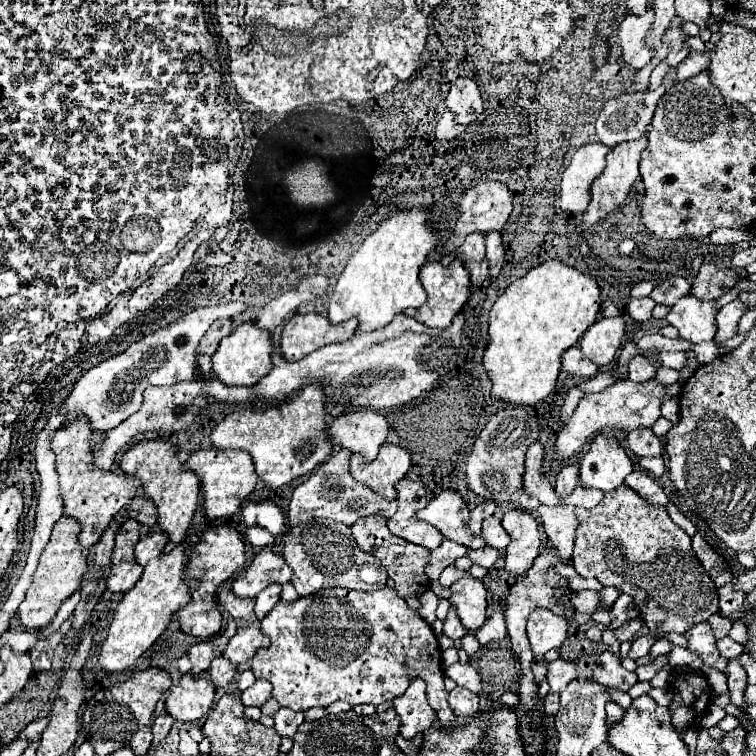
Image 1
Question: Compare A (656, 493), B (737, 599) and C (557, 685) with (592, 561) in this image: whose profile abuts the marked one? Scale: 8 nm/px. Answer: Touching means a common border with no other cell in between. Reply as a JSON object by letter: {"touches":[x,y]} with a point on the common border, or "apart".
{"A":{"touches":[643,496]},"B":{"touches":[718,600]},"C":"apart"}

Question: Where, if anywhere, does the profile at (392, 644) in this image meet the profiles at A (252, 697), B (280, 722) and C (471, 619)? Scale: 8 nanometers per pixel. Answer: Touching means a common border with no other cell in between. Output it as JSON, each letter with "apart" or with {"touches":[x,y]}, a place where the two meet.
{"A":{"touches":[269,682]},"B":{"touches":[292,708]},"C":"apart"}

